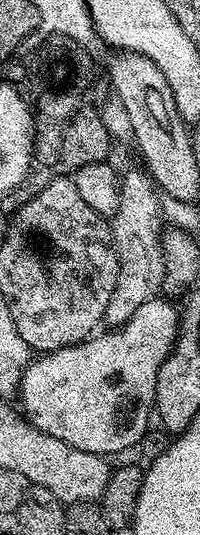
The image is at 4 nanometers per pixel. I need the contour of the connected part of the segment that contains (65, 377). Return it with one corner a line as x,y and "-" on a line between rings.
164,297
151,299
150,301
146,301
146,305
139,306
134,313
134,317
130,317
130,321
126,321
121,327
105,330
105,335
100,335
101,333
93,334
91,337
85,339
84,342
73,347
49,351
41,354
39,357
33,358
32,362
28,364
28,368
24,371
24,377
20,381
20,390
18,392
18,399
24,402
22,411
28,422
38,430
46,432
50,437
58,437
58,441
66,441
66,445
70,445
74,449
82,449
86,453
113,457
112,455
126,450
127,447
130,447
130,449
135,448
143,437
144,432
150,427
148,415
154,410
156,401
158,369
162,369
166,357
172,351
172,346
176,343
176,337
180,329
178,307
175,307
172,303
175,302
169,301

